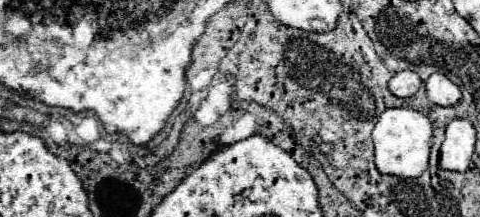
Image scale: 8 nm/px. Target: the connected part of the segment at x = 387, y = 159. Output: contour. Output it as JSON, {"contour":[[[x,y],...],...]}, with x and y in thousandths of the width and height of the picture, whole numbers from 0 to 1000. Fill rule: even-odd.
{"contour":[[[829,493],[804,502],[775,604],[783,687],[783,770],[800,806],[825,806],[833,825],[867,825],[892,779],[892,714],[900,659],[900,567],[863,502]]]}

